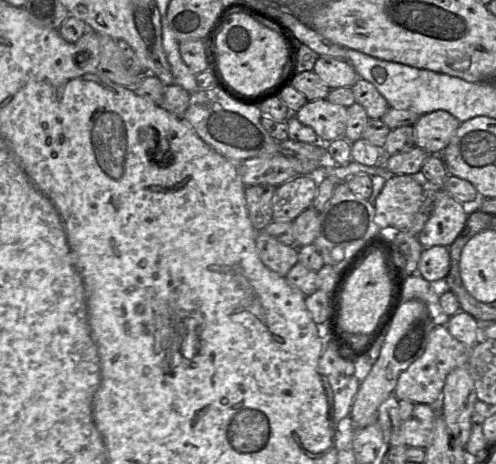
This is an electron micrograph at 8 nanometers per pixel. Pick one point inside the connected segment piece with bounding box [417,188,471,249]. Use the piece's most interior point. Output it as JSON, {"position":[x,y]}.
{"position":[448,218]}

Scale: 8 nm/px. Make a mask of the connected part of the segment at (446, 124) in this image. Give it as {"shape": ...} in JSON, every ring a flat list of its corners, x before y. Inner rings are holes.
{"shape":[[444,110,422,115,413,125,415,146,429,154,441,154,460,124,453,115]]}

